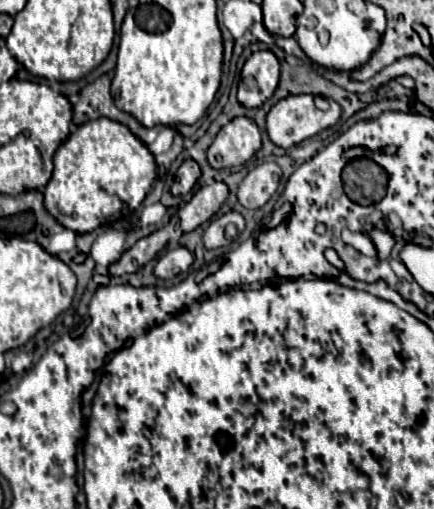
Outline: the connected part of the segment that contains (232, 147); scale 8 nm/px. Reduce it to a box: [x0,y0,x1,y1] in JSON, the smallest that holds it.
[207,116,261,168]

